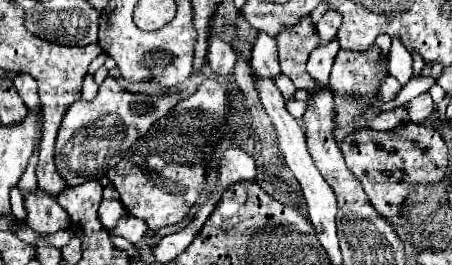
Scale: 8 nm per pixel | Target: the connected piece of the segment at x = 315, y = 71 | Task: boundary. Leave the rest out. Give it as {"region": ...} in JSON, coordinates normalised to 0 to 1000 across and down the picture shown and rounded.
{"region":[[[737,151],[737,166],[706,174],[684,204],[679,272],[701,317],[719,317],[719,325],[728,317],[728,272],[746,196],[750,196],[750,151]]]}

